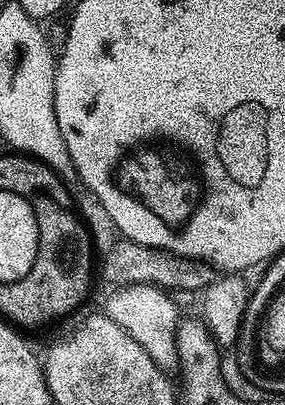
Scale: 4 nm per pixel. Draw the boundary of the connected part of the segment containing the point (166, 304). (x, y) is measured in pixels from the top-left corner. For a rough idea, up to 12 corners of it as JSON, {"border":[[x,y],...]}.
{"border":[[164,289],[112,291],[105,314],[164,370],[181,313]]}

